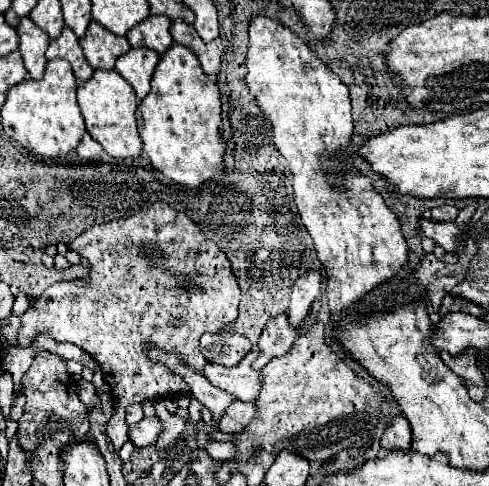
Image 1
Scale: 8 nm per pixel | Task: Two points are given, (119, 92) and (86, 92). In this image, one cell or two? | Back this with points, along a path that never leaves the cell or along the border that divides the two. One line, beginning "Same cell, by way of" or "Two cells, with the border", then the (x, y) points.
Same cell, by way of (92, 98)

